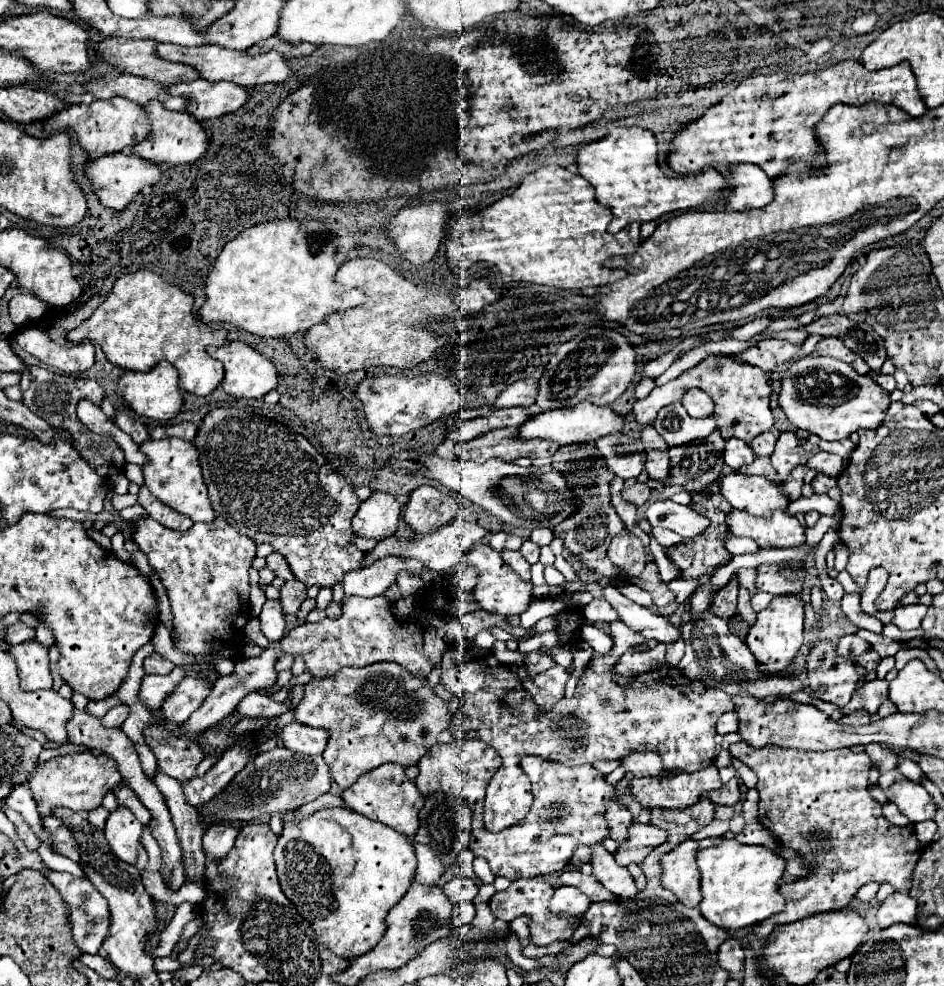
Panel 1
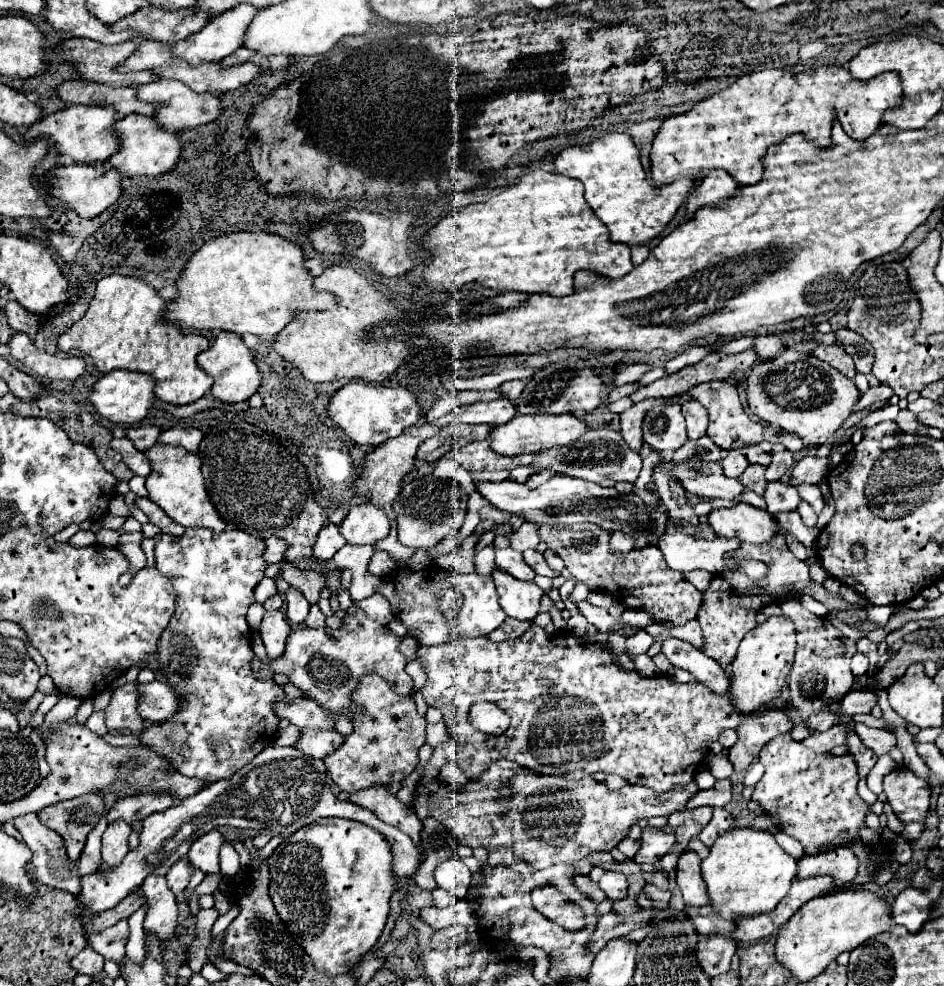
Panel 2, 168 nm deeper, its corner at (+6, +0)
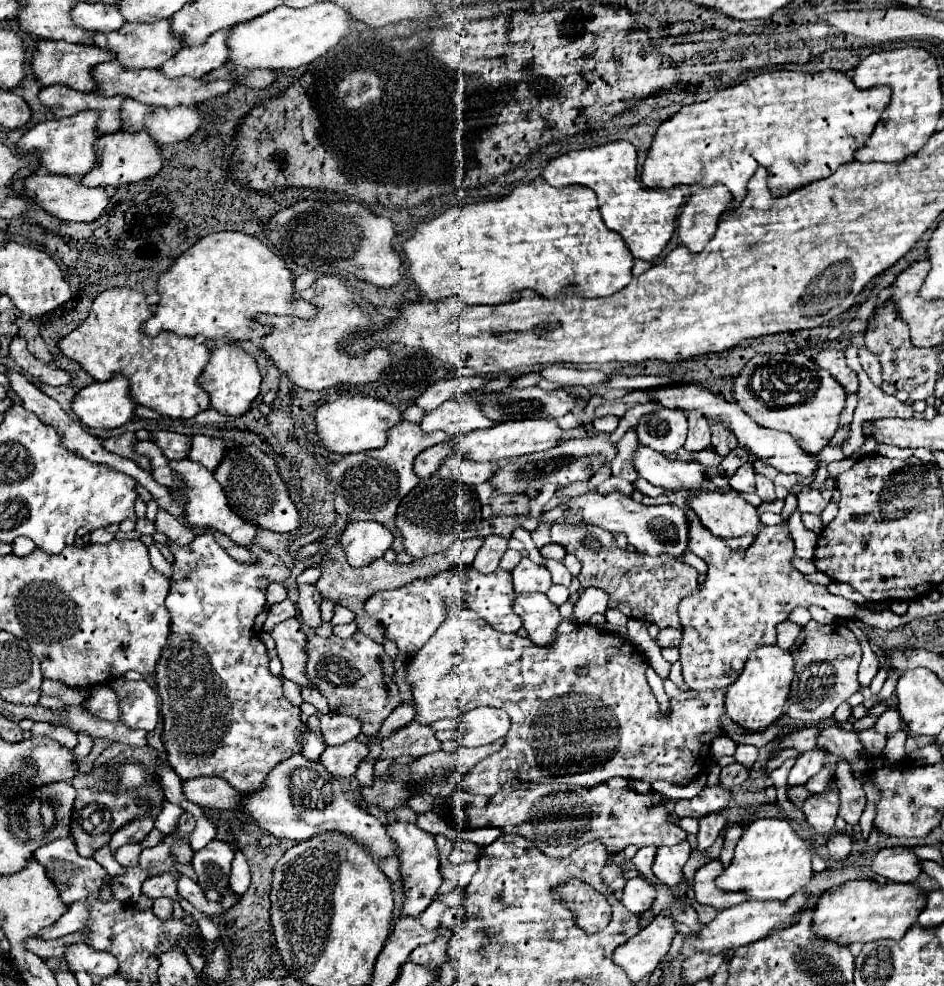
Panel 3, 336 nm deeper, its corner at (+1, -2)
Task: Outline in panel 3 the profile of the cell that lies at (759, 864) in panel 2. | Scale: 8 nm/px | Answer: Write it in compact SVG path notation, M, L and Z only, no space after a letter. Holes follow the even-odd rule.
M757 818L749 826L745 826L743 836L735 844L733 862L715 878L715 886L729 892L745 892L751 900L787 900L791 894L799 892L813 876L811 868L811 852L813 838L799 836L795 828L785 818Z

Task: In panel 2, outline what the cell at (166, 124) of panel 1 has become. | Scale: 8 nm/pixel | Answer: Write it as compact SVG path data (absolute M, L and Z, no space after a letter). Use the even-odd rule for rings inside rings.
M130 114L118 122L114 122L114 132L120 138L120 148L116 154L112 154L102 168L116 168L124 178L134 178L134 176L158 176L174 168L180 156L180 140L174 132L164 132L156 128L154 120L150 116L140 116L140 114Z

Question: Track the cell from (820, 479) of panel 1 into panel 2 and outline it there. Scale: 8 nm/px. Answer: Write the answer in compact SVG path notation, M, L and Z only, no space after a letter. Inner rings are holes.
M800 484L800 486L798 486L798 494L800 494L800 498L806 500L818 514L822 512L822 508L824 508L824 496L822 496L822 492L820 492L818 486Z

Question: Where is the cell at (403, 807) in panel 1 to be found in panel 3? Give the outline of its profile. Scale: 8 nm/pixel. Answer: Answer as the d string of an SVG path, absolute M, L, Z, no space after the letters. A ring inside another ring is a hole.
M395 820L387 824L389 836L401 846L401 876L405 882L405 902L403 912L407 916L419 916L437 896L437 888L441 886L441 874L439 874L439 852L435 836L421 830L417 824Z

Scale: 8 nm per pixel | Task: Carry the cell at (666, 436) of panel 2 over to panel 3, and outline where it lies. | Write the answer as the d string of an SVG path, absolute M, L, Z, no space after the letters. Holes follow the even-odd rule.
M655 410L641 418L637 436L643 446L671 454L683 448L687 438L687 416L679 410Z

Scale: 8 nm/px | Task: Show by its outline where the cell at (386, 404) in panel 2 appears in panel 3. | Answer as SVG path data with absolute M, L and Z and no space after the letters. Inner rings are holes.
M357 394L357 396L343 396L335 402L319 406L315 422L317 422L317 434L325 448L329 448L331 452L351 454L383 448L387 444L389 430L399 422L403 422L403 412L381 398L369 398Z

